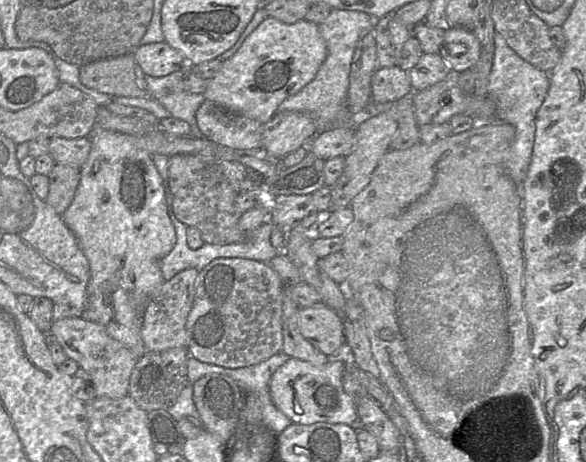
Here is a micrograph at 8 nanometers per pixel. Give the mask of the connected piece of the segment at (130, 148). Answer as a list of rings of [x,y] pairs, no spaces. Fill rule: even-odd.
[[[99,124],[94,125],[88,135],[91,142],[91,150],[86,162],[80,168],[80,181],[77,190],[71,205],[61,215],[61,218],[75,235],[80,248],[90,264],[90,280],[87,285],[87,304],[86,308],[82,311],[82,318],[103,326],[112,338],[124,344],[136,357],[140,358],[147,352],[141,337],[143,313],[148,300],[165,282],[159,264],[161,259],[174,248],[177,237],[174,225],[168,215],[163,180],[152,160],[152,155],[145,150],[137,148],[128,140],[128,136],[127,134],[104,129]]]

